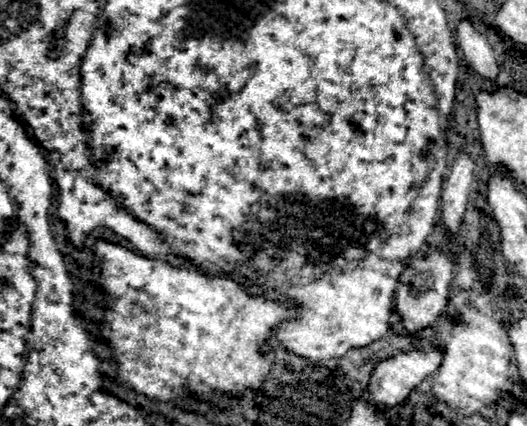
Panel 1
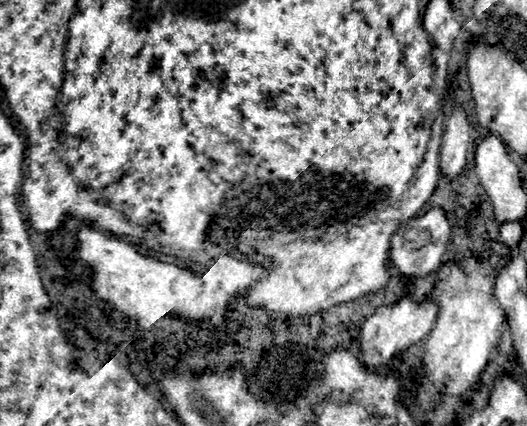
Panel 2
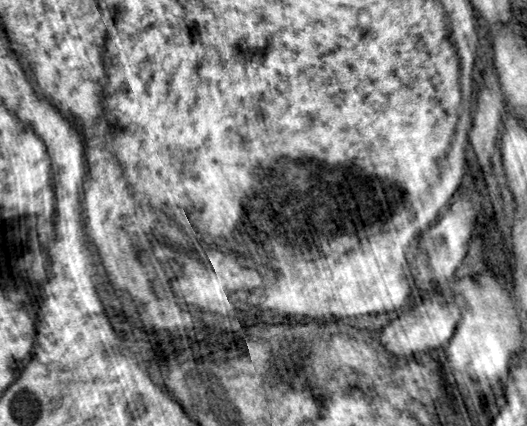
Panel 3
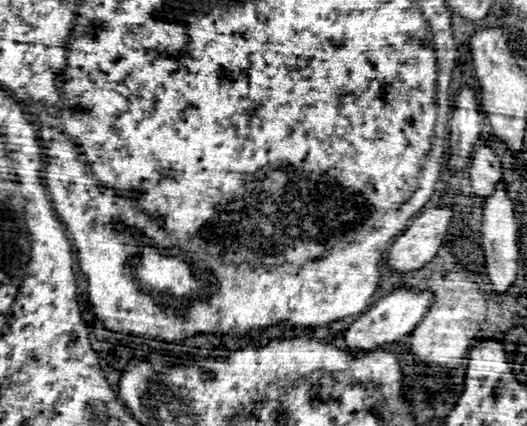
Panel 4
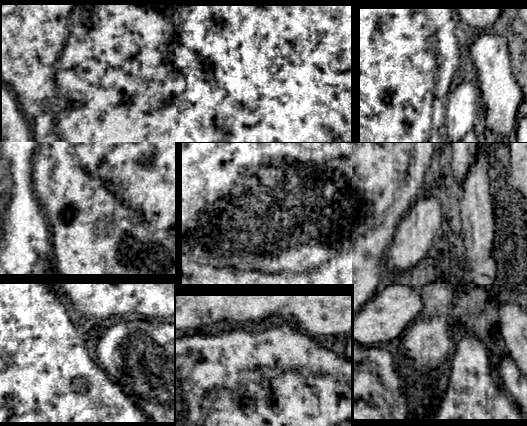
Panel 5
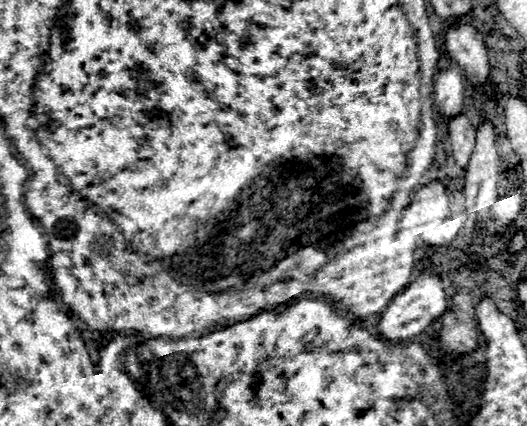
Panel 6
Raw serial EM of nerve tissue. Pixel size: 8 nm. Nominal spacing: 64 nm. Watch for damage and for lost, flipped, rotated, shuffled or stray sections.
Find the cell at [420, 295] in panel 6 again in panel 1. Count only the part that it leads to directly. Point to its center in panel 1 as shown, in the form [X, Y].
[395, 377]

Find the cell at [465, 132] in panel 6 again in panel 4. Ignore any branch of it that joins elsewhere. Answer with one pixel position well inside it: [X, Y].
[487, 172]

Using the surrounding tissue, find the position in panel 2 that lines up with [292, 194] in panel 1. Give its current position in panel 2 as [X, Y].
[272, 180]

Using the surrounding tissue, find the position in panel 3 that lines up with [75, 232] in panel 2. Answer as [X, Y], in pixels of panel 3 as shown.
[135, 240]

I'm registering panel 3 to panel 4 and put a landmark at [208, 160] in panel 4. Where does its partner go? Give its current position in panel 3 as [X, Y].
[217, 150]

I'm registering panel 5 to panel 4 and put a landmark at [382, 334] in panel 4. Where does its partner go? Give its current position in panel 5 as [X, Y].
[376, 334]

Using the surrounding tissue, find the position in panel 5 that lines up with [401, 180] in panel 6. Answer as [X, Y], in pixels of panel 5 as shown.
[403, 183]

